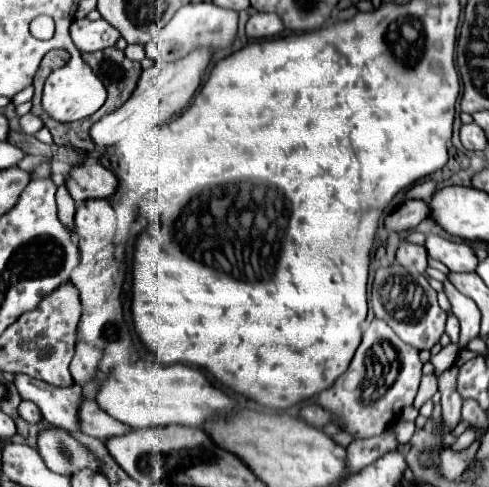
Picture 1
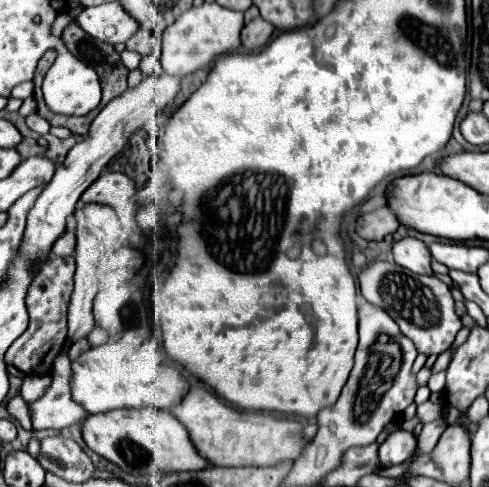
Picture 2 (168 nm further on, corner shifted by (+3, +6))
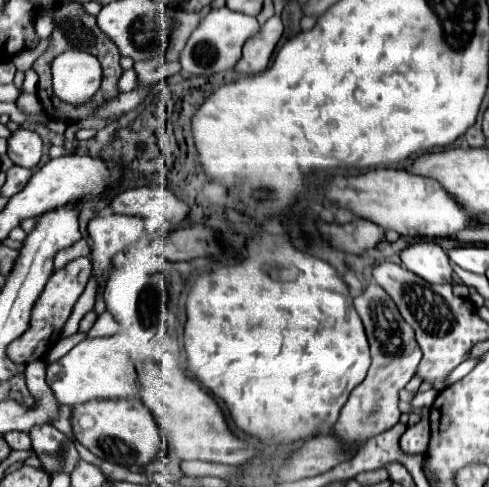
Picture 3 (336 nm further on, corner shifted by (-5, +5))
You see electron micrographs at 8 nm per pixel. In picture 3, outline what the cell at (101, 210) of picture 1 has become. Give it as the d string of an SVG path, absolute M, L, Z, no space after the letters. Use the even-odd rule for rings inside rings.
M104 214L90 220L88 232L92 240L90 258L94 264L94 274L102 282L108 278L112 256L128 244L136 242L144 232L144 224L140 218L132 218L126 214Z

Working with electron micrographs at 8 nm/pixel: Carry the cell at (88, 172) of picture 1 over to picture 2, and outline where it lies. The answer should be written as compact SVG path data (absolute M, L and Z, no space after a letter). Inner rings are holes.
M102 171L102 175L84 191L80 197L82 203L102 203L116 205L130 201L134 197L134 183L124 173Z

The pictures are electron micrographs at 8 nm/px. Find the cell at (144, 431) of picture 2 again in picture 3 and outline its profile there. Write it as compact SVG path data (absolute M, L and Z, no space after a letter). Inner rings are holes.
M138 398L92 400L72 408L72 432L74 438L94 456L124 466L148 466L162 446L162 434L156 426L156 420Z

